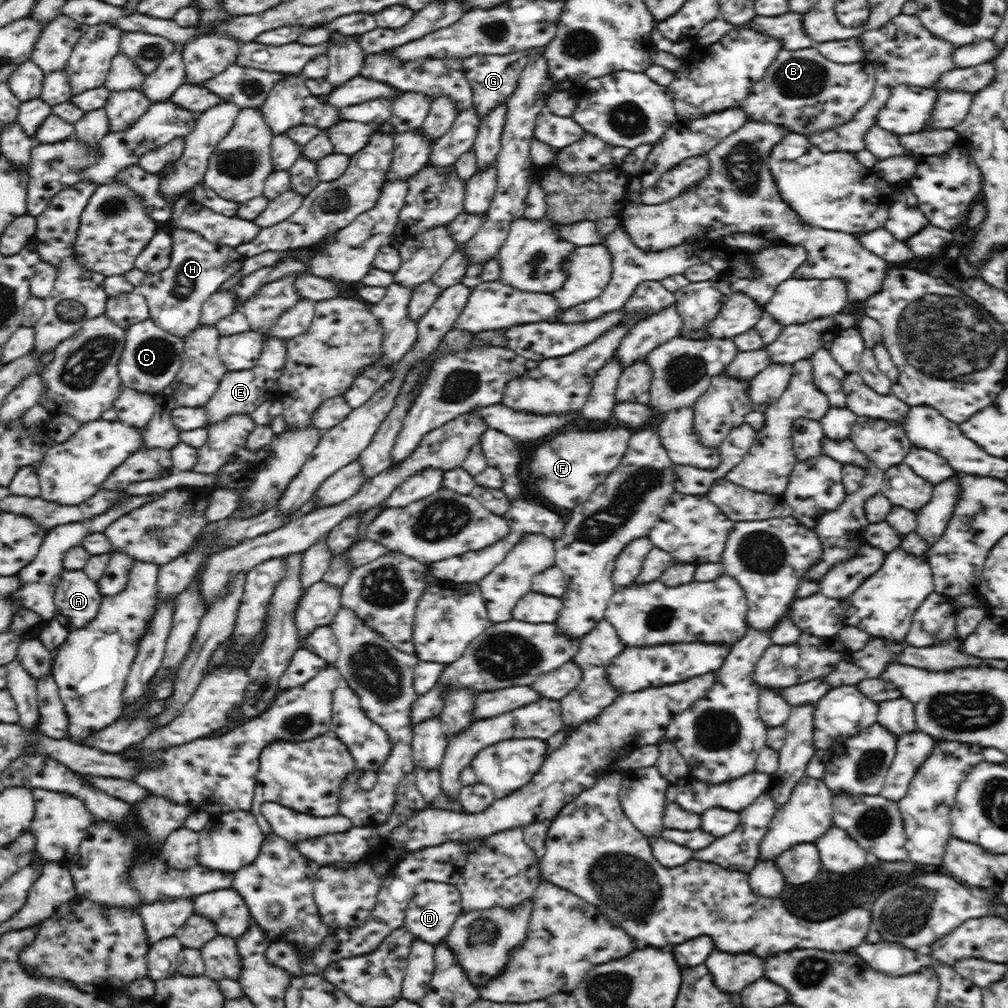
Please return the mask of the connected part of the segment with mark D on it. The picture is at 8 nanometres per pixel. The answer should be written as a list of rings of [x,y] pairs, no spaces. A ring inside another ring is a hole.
[[[438,882],[418,883],[416,894],[410,901],[405,912],[403,926],[411,932],[416,939],[420,939],[428,944],[436,945],[445,936],[448,936],[454,922],[461,914],[461,894],[452,884]]]

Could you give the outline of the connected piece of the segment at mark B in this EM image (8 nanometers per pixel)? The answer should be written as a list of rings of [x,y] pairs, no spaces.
[[[817,47],[800,50],[782,49],[772,64],[766,69],[764,76],[749,88],[748,97],[740,102],[739,108],[748,115],[748,120],[782,125],[790,132],[808,136],[812,132],[826,132],[834,126],[842,126],[854,118],[854,114],[866,106],[872,98],[872,90],[876,82],[875,68],[867,61],[855,63],[837,63],[828,60],[818,52]]]

